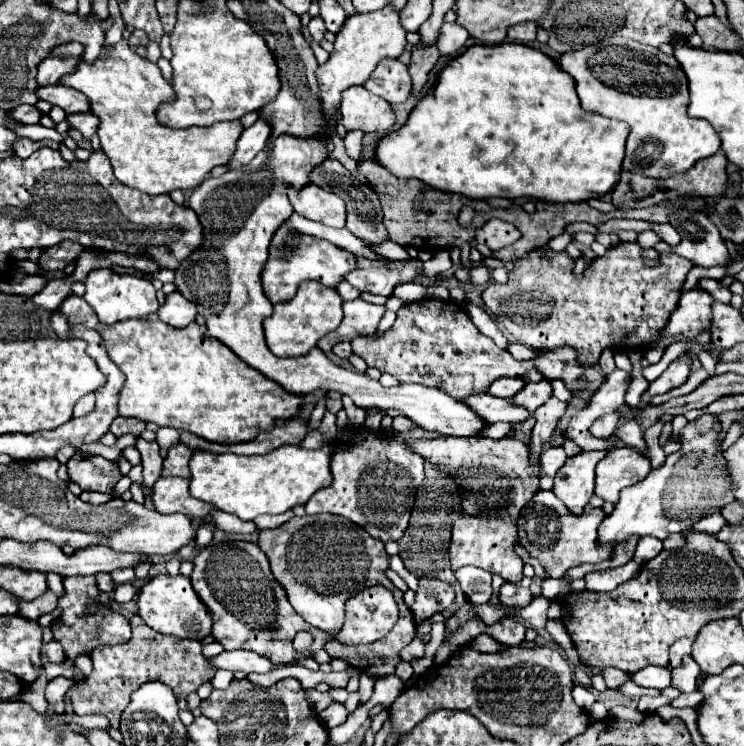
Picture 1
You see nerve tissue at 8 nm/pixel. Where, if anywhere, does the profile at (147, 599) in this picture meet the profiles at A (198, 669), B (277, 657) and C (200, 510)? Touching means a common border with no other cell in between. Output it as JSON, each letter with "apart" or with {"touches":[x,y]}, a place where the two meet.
{"A":{"touches":[163,633]},"B":{"touches":[203,602]},"C":"apart"}

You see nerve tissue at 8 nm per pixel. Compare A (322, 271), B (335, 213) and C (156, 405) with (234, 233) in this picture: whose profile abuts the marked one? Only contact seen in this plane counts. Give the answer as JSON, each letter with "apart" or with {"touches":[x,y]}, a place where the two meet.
{"A":{"touches":[265,265]},"B":{"touches":[288,196]},"C":{"touches":[248,363]}}

